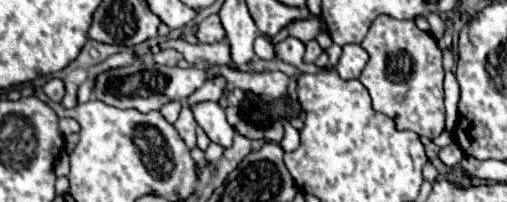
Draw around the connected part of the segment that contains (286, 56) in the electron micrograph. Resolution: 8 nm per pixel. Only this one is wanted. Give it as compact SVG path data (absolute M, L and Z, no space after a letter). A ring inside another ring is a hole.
M286 37L284 41L276 45L276 53L278 53L278 59L282 59L284 63L290 63L290 65L296 65L302 73L317 73L320 71L320 68L315 64L304 64L304 61L302 61L304 43L300 39Z

